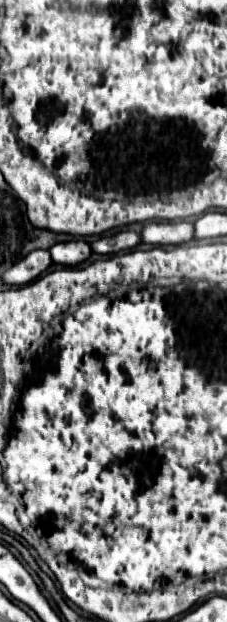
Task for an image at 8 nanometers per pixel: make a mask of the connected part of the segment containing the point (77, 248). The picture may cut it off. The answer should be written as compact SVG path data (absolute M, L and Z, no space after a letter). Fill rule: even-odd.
M73 240L73 242L59 242L53 248L49 248L51 260L55 264L63 266L77 266L79 262L87 260L91 256L91 248L83 240Z

